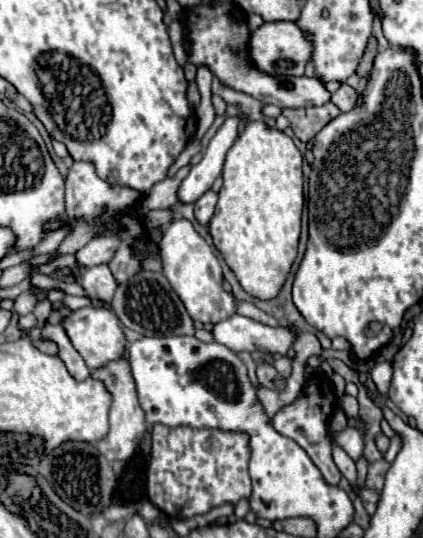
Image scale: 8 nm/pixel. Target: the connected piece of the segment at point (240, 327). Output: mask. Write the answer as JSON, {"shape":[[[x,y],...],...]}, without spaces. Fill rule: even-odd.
{"shape":[[[233,314],[229,320],[215,324],[211,334],[215,342],[225,344],[233,352],[259,350],[259,352],[271,352],[281,356],[287,354],[295,338],[295,334],[283,326],[271,328],[241,314]]]}

